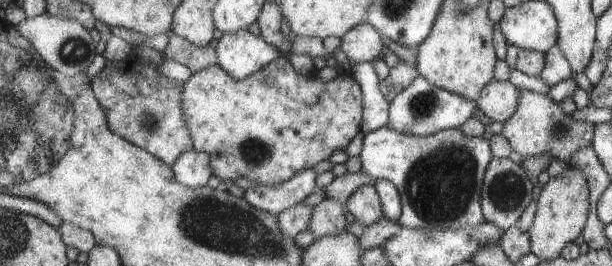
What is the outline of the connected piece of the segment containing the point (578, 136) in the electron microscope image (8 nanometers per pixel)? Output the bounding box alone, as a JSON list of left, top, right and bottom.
[501,89,595,162]

